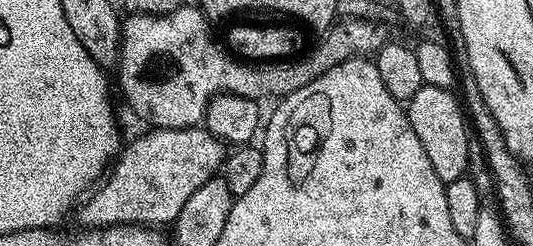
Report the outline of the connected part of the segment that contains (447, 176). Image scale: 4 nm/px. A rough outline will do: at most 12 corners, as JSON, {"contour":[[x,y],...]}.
{"contour":[[424,83],[405,110],[446,185],[464,178],[473,139],[460,96]]}

